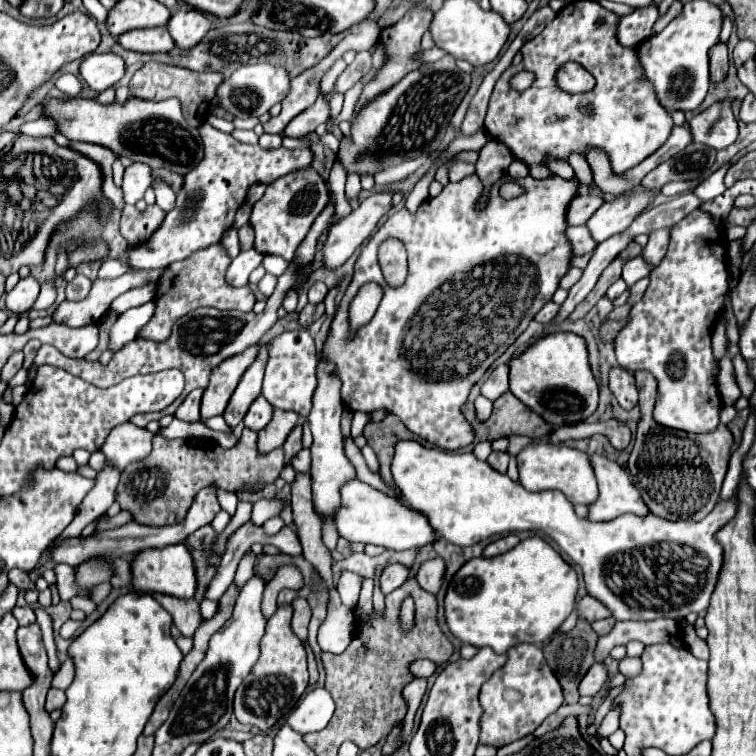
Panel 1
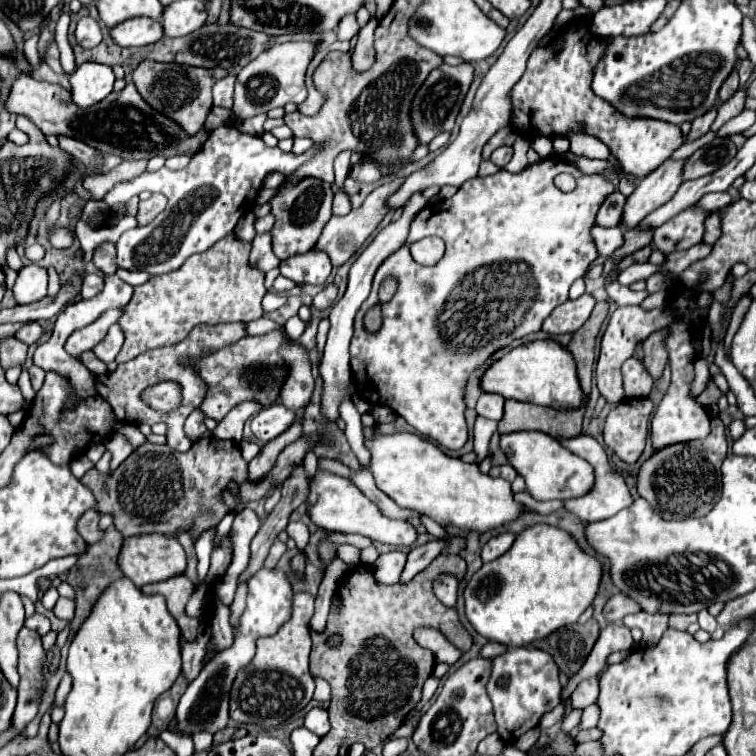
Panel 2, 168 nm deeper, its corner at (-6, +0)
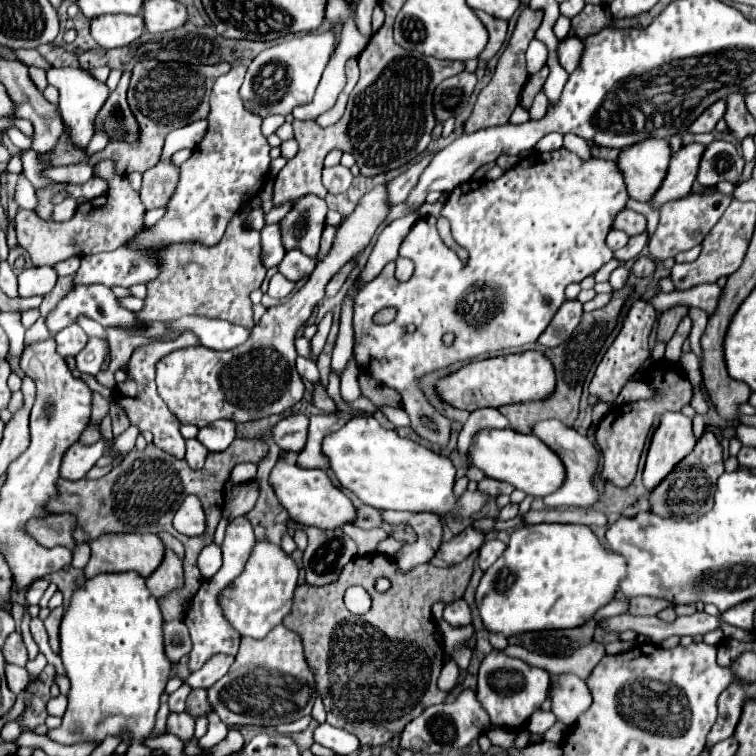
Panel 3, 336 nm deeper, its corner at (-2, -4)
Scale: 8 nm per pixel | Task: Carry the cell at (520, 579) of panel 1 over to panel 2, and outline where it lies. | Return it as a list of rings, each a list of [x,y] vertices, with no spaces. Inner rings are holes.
[[[534,524],[518,534],[512,548],[498,560],[484,564],[468,582],[464,590],[466,618],[488,640],[506,644],[508,648],[526,646],[532,640],[546,638],[550,632],[578,622],[580,614],[592,604],[602,580],[602,562],[582,550],[570,532],[550,526]]]

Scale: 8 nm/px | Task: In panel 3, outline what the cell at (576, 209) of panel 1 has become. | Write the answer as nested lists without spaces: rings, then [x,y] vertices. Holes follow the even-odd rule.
[[[624,208],[622,212],[618,212],[618,216],[614,218],[614,224],[612,228],[618,228],[622,232],[626,232],[628,236],[634,236],[634,234],[640,234],[646,230],[646,218],[634,210],[628,210]]]

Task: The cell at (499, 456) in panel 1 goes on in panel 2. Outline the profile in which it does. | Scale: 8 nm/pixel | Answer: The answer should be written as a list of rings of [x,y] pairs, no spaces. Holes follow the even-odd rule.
[[[504,464],[504,466],[494,466],[490,470],[490,476],[492,478],[504,478],[504,480],[512,482],[516,478],[516,472],[514,472],[514,468],[510,468],[510,464]]]

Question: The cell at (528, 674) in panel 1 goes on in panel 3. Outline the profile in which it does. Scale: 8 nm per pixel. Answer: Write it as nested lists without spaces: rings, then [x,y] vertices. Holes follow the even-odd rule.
[[[492,650],[480,664],[476,692],[484,710],[490,714],[494,726],[508,730],[522,730],[528,718],[534,714],[534,710],[538,712],[542,702],[548,698],[548,690],[550,690],[550,674],[544,668],[522,662],[520,658],[510,658],[498,650]]]

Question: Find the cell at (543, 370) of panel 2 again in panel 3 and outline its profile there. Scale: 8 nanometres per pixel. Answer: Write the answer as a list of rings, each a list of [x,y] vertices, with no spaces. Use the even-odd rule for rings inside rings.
[[[526,350],[520,354],[508,354],[472,362],[438,382],[440,396],[454,408],[462,408],[468,412],[486,406],[500,408],[506,404],[546,400],[546,396],[552,396],[554,390],[556,390],[554,366],[546,358],[546,354],[538,350]]]

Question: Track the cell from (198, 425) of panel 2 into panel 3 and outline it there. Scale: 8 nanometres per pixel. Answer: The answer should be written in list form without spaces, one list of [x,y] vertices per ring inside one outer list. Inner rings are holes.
[[[196,438],[186,440],[186,462],[188,462],[190,468],[194,468],[194,470],[196,468],[202,468],[204,466],[204,460],[206,460],[206,454],[208,454],[206,446],[198,444]]]

